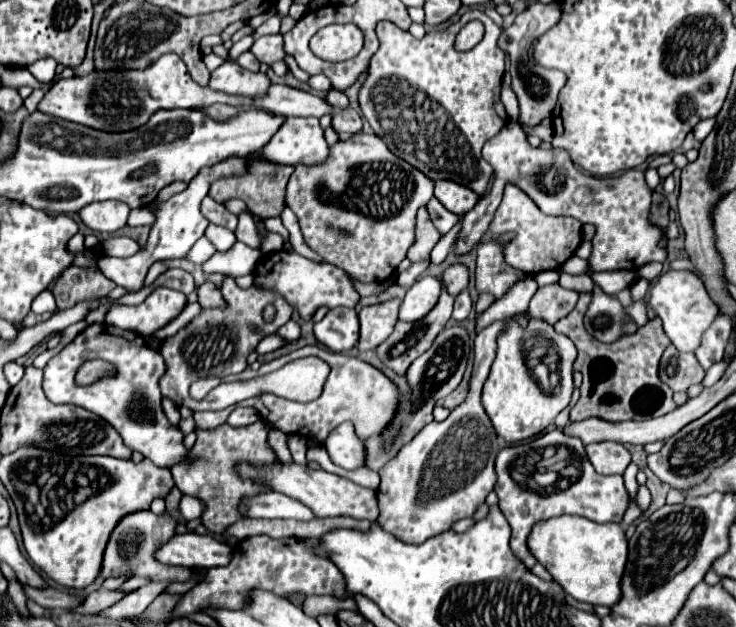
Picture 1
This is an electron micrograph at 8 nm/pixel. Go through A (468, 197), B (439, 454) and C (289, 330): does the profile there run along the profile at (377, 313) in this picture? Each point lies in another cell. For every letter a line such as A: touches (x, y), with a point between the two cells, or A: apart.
A: apart
B: apart
C: apart

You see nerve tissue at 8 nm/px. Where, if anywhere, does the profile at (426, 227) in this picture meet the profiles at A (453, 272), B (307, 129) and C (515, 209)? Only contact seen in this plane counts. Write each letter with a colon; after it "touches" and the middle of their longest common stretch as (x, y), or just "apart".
A: apart
B: apart
C: apart

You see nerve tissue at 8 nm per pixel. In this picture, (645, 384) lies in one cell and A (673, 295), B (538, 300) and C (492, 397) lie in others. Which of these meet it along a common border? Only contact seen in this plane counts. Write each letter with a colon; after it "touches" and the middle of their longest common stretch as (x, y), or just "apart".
A: touches (664, 330)
B: touches (570, 312)
C: touches (571, 342)

